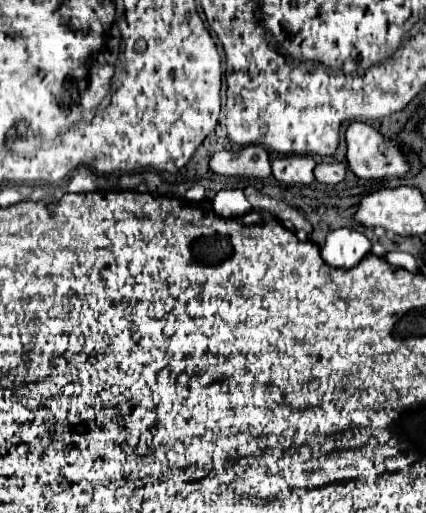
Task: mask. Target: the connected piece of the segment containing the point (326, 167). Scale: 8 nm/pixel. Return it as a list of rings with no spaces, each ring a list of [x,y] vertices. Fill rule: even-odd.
[[[320,163],[320,165],[316,165],[314,175],[316,175],[318,183],[336,185],[336,183],[344,181],[344,177],[346,177],[346,165],[344,163]]]

